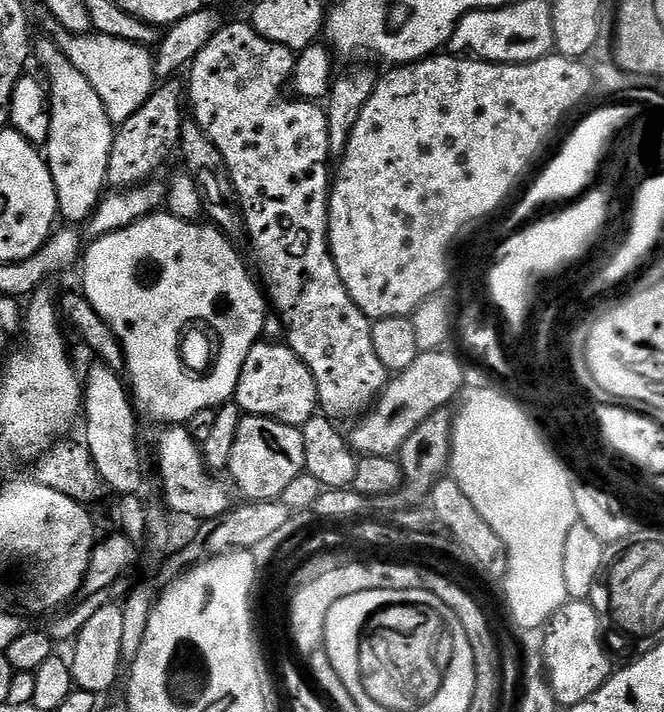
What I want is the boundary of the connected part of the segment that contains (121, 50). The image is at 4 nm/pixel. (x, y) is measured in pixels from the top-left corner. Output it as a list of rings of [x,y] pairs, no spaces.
[[[45,15],[43,19],[43,35],[51,38],[60,47],[62,54],[70,58],[72,65],[82,70],[86,82],[90,82],[90,86],[98,90],[98,98],[102,98],[106,114],[110,114],[113,125],[124,124],[126,118],[130,118],[130,114],[137,112],[152,97],[158,77],[153,53],[145,45],[131,44],[99,34],[73,36],[53,16]]]

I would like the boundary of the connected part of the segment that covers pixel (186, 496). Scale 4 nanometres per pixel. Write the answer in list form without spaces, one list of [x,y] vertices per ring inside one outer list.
[[[168,426],[163,429],[160,441],[156,444],[156,468],[160,471],[160,488],[164,491],[164,500],[168,503],[168,508],[172,512],[177,512],[180,516],[189,516],[195,522],[205,522],[207,520],[218,519],[227,514],[233,507],[233,493],[224,489],[224,484],[213,473],[209,472],[204,464],[204,453],[201,445],[192,439],[187,427]]]

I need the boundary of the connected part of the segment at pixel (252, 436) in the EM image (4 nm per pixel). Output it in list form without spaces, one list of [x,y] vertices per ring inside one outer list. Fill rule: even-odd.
[[[244,414],[240,418],[226,472],[232,475],[237,488],[235,491],[240,491],[245,501],[279,501],[282,490],[305,472],[305,462],[304,433],[297,425]]]

